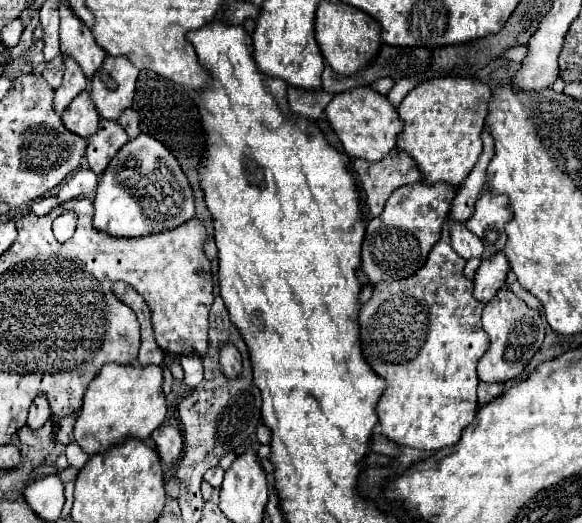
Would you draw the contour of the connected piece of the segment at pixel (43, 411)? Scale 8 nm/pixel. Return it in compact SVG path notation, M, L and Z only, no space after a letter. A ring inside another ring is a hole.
M40 393L36 399L34 399L34 403L32 403L32 407L30 407L30 415L28 415L28 427L30 429L40 429L46 421L48 421L48 417L50 417L50 405L48 405L48 401L46 401L46 395L44 393Z

